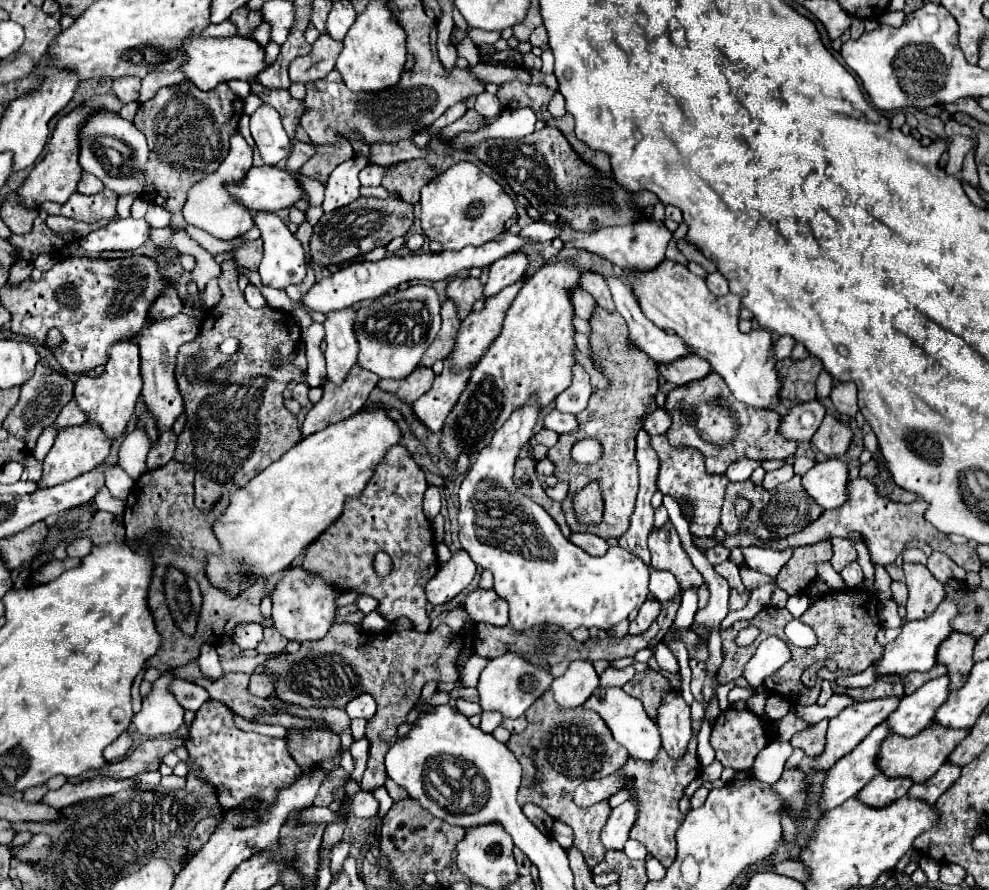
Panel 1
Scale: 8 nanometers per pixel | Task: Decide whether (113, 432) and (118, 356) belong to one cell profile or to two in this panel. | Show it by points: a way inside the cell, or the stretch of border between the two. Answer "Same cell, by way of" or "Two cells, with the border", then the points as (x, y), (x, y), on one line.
Same cell, by way of (110, 427)

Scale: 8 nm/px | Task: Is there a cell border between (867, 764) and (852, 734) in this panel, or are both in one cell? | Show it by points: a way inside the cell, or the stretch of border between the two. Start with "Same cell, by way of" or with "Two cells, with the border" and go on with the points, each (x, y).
Two cells, with the border (827, 771), (833, 767), (833, 764), (837, 763), (837, 760), (840, 760), (853, 748), (856, 748), (857, 744), (860, 744), (873, 728), (886, 721)

